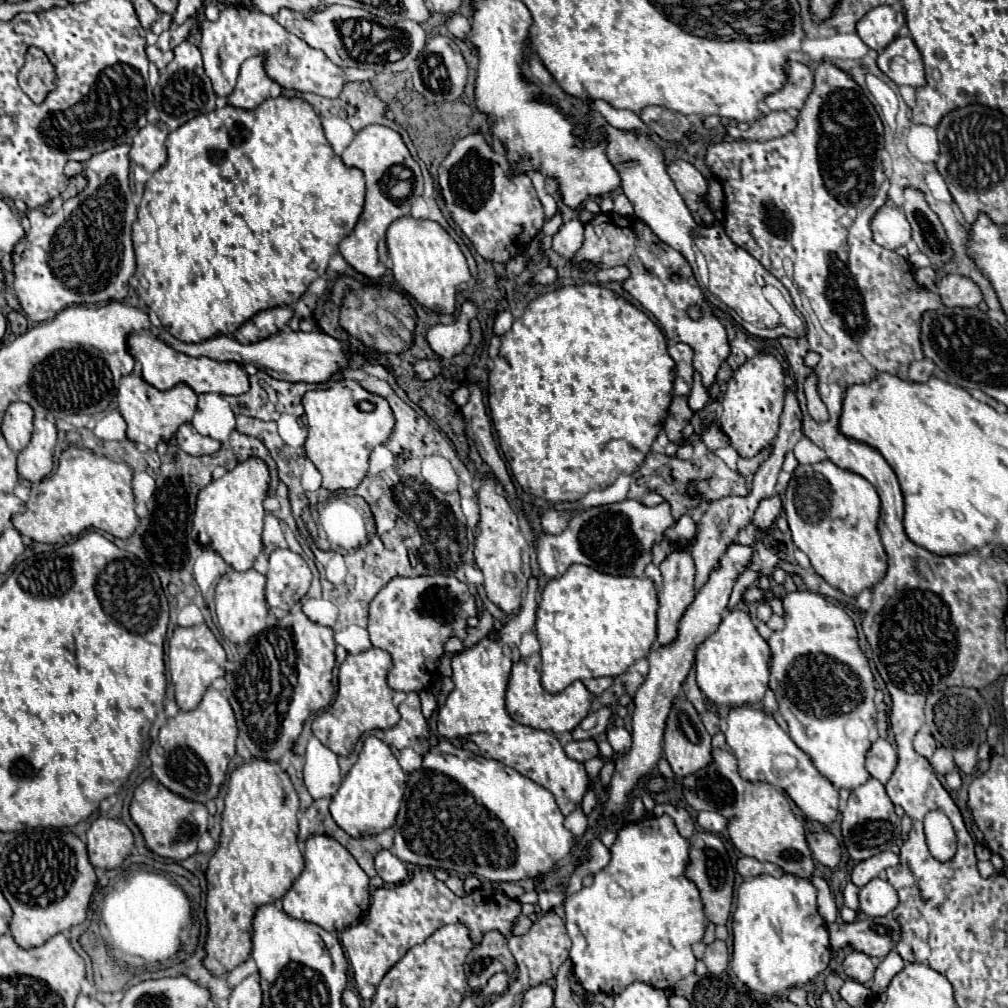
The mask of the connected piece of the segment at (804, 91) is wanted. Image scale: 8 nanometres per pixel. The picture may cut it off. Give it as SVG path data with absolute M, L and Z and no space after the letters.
M790 60L786 74L788 74L788 80L784 88L766 98L766 104L770 110L800 110L808 94L812 92L814 76L806 64Z

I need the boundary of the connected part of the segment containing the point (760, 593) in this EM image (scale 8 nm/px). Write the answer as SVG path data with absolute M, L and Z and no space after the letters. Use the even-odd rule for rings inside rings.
M752 586L752 588L748 588L744 594L742 594L742 602L760 602L760 600L770 600L772 598L772 594L770 592L764 592L764 590L760 590L758 586Z

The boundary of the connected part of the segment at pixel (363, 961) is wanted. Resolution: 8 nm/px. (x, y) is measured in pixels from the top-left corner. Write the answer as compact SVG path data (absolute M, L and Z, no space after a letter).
M418 870L408 882L396 884L394 888L378 888L372 894L370 908L360 924L350 926L342 932L340 940L346 956L354 970L354 982L362 1000L372 1000L376 986L384 974L418 942L424 942L440 926L460 922L466 924L470 938L479 944L486 932L498 930L510 932L512 922L520 916L522 904L508 898L504 892L494 888L476 888L472 894L460 898L444 882L436 880L430 870Z

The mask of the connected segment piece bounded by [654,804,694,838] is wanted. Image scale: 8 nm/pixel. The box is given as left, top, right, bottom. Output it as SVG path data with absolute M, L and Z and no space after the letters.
M658 804L658 806L654 808L654 814L656 814L656 816L668 814L668 816L674 820L680 836L690 838L690 836L694 834L694 822L692 822L690 814L688 814L684 808L676 808L676 806L672 806L672 804Z

